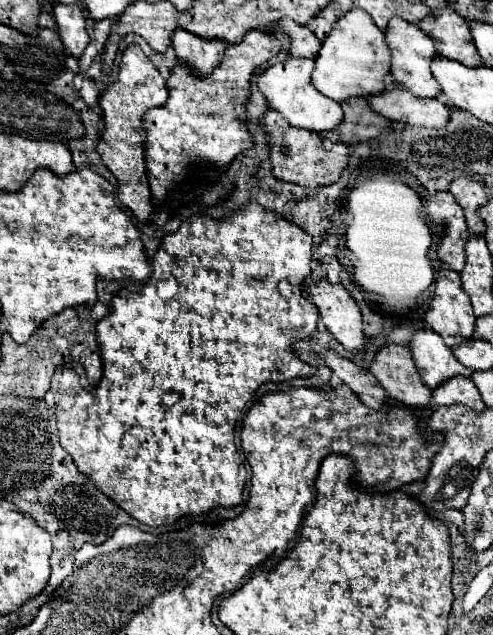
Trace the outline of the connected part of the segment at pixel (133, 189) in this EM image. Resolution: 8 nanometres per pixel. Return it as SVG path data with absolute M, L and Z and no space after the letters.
M131 44L123 52L123 58L119 64L119 80L111 84L101 96L105 130L99 140L97 152L101 154L105 166L113 172L113 176L119 182L119 200L143 222L149 222L149 216L155 212L149 182L147 182L145 156L143 156L143 142L145 142L143 116L149 108L163 106L167 98L169 98L169 92L167 92L165 80L161 78L157 68L151 64L151 60L143 54L143 50L135 44Z

